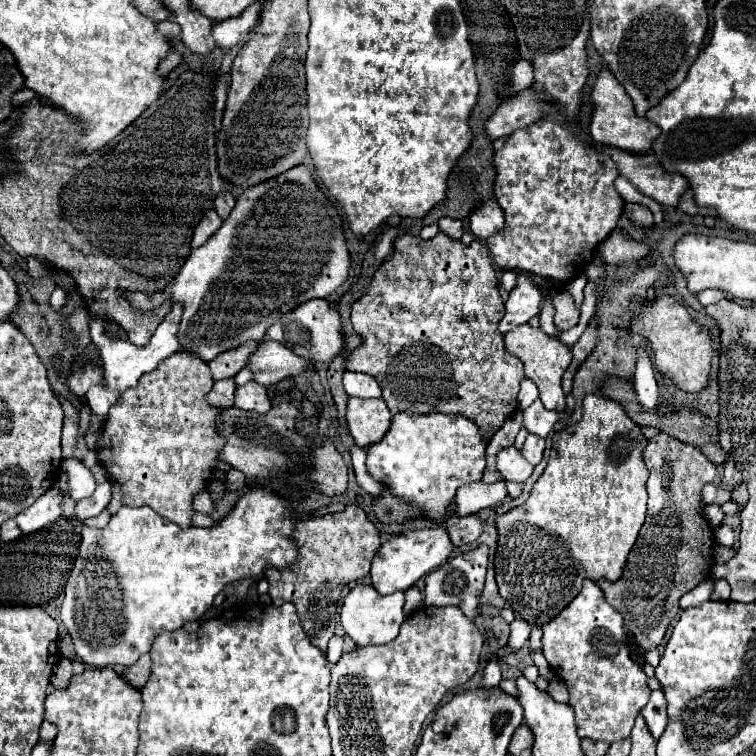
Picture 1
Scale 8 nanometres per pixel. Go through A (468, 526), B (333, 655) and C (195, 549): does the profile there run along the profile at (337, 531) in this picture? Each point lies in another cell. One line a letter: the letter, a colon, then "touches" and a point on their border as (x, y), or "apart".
A: apart
B: touches (327, 644)
C: touches (294, 559)

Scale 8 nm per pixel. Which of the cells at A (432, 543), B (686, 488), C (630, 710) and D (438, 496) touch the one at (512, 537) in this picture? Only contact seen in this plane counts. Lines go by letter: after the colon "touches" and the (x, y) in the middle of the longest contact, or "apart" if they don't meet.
A: apart
B: touches (643, 522)
C: touches (570, 600)
D: apart

